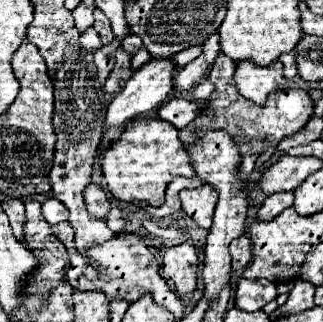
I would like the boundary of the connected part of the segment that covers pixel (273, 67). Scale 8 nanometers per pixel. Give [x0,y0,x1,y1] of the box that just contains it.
[235,61,287,105]

